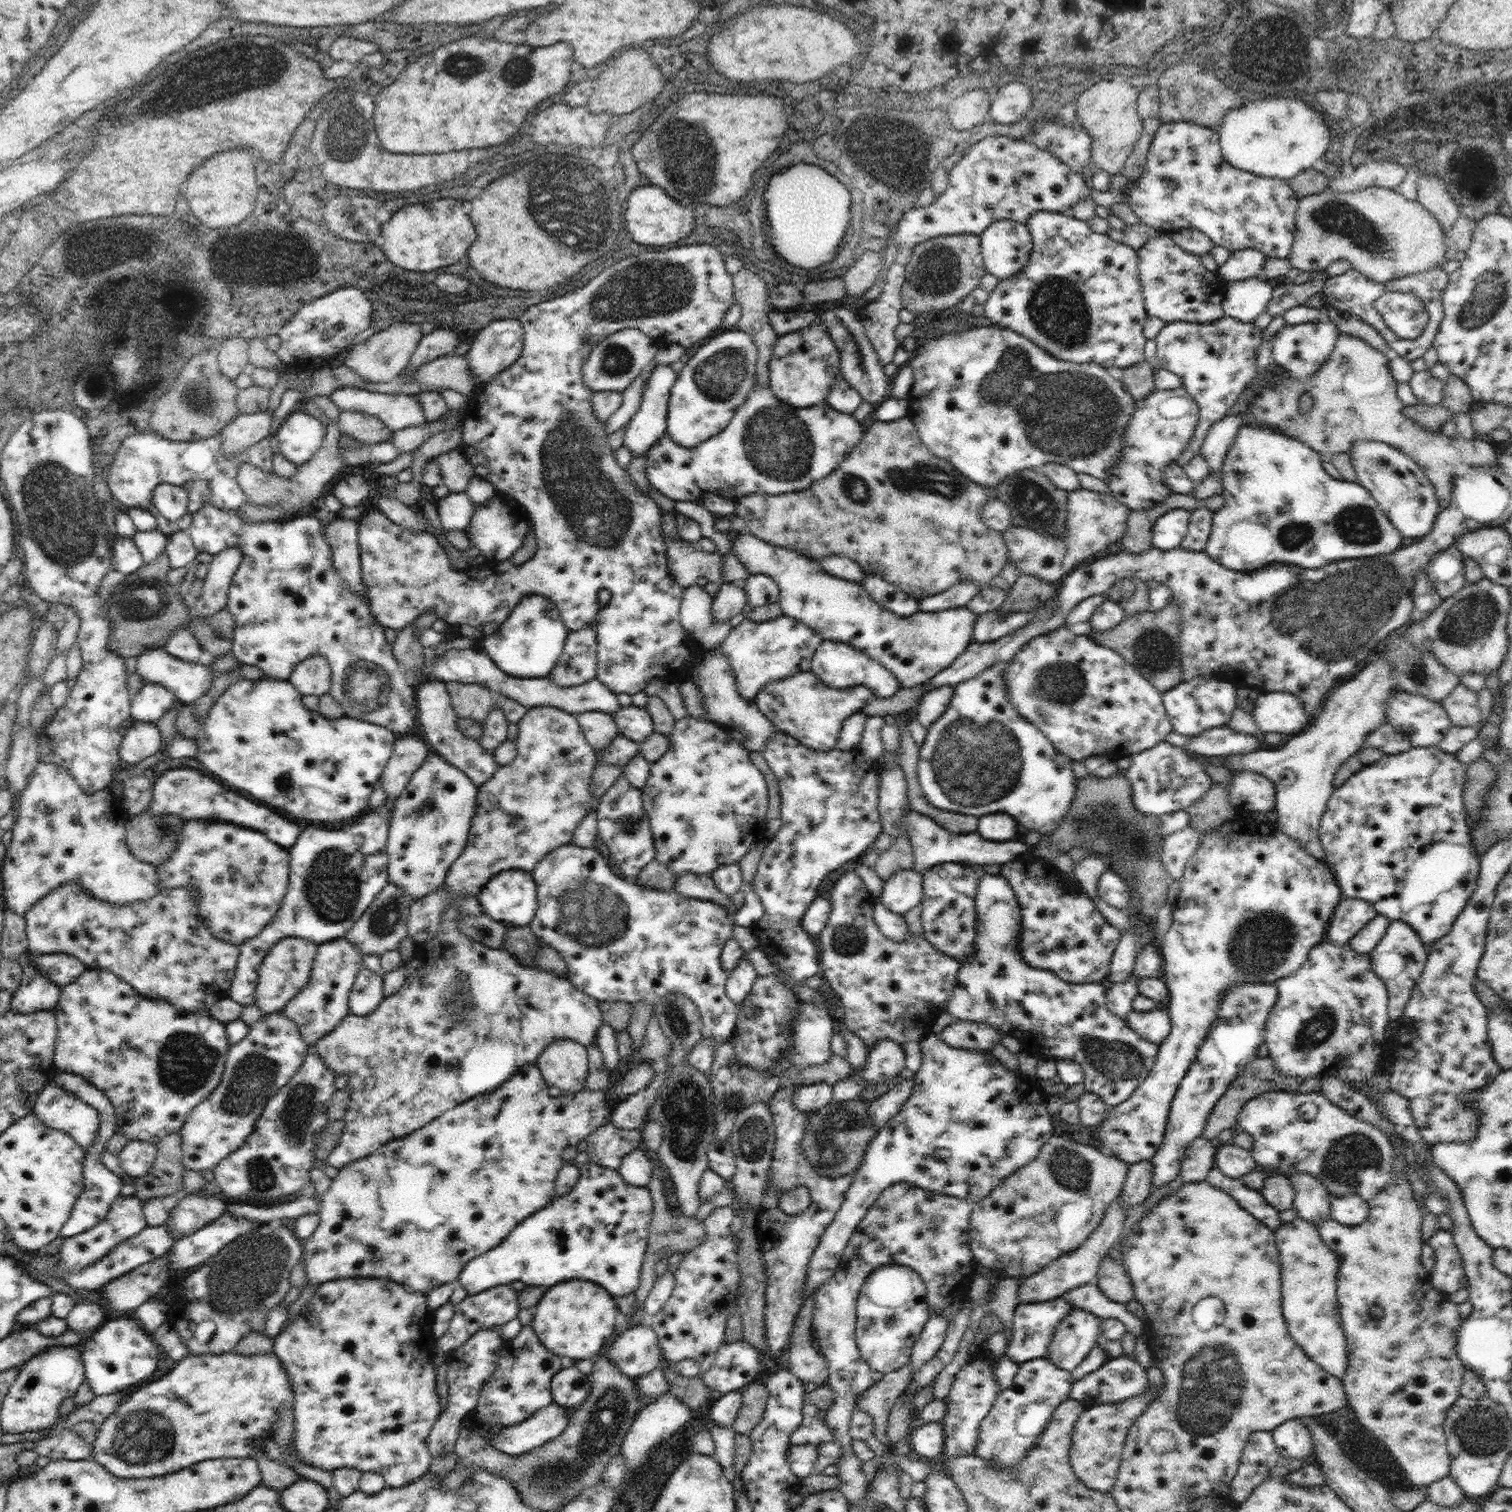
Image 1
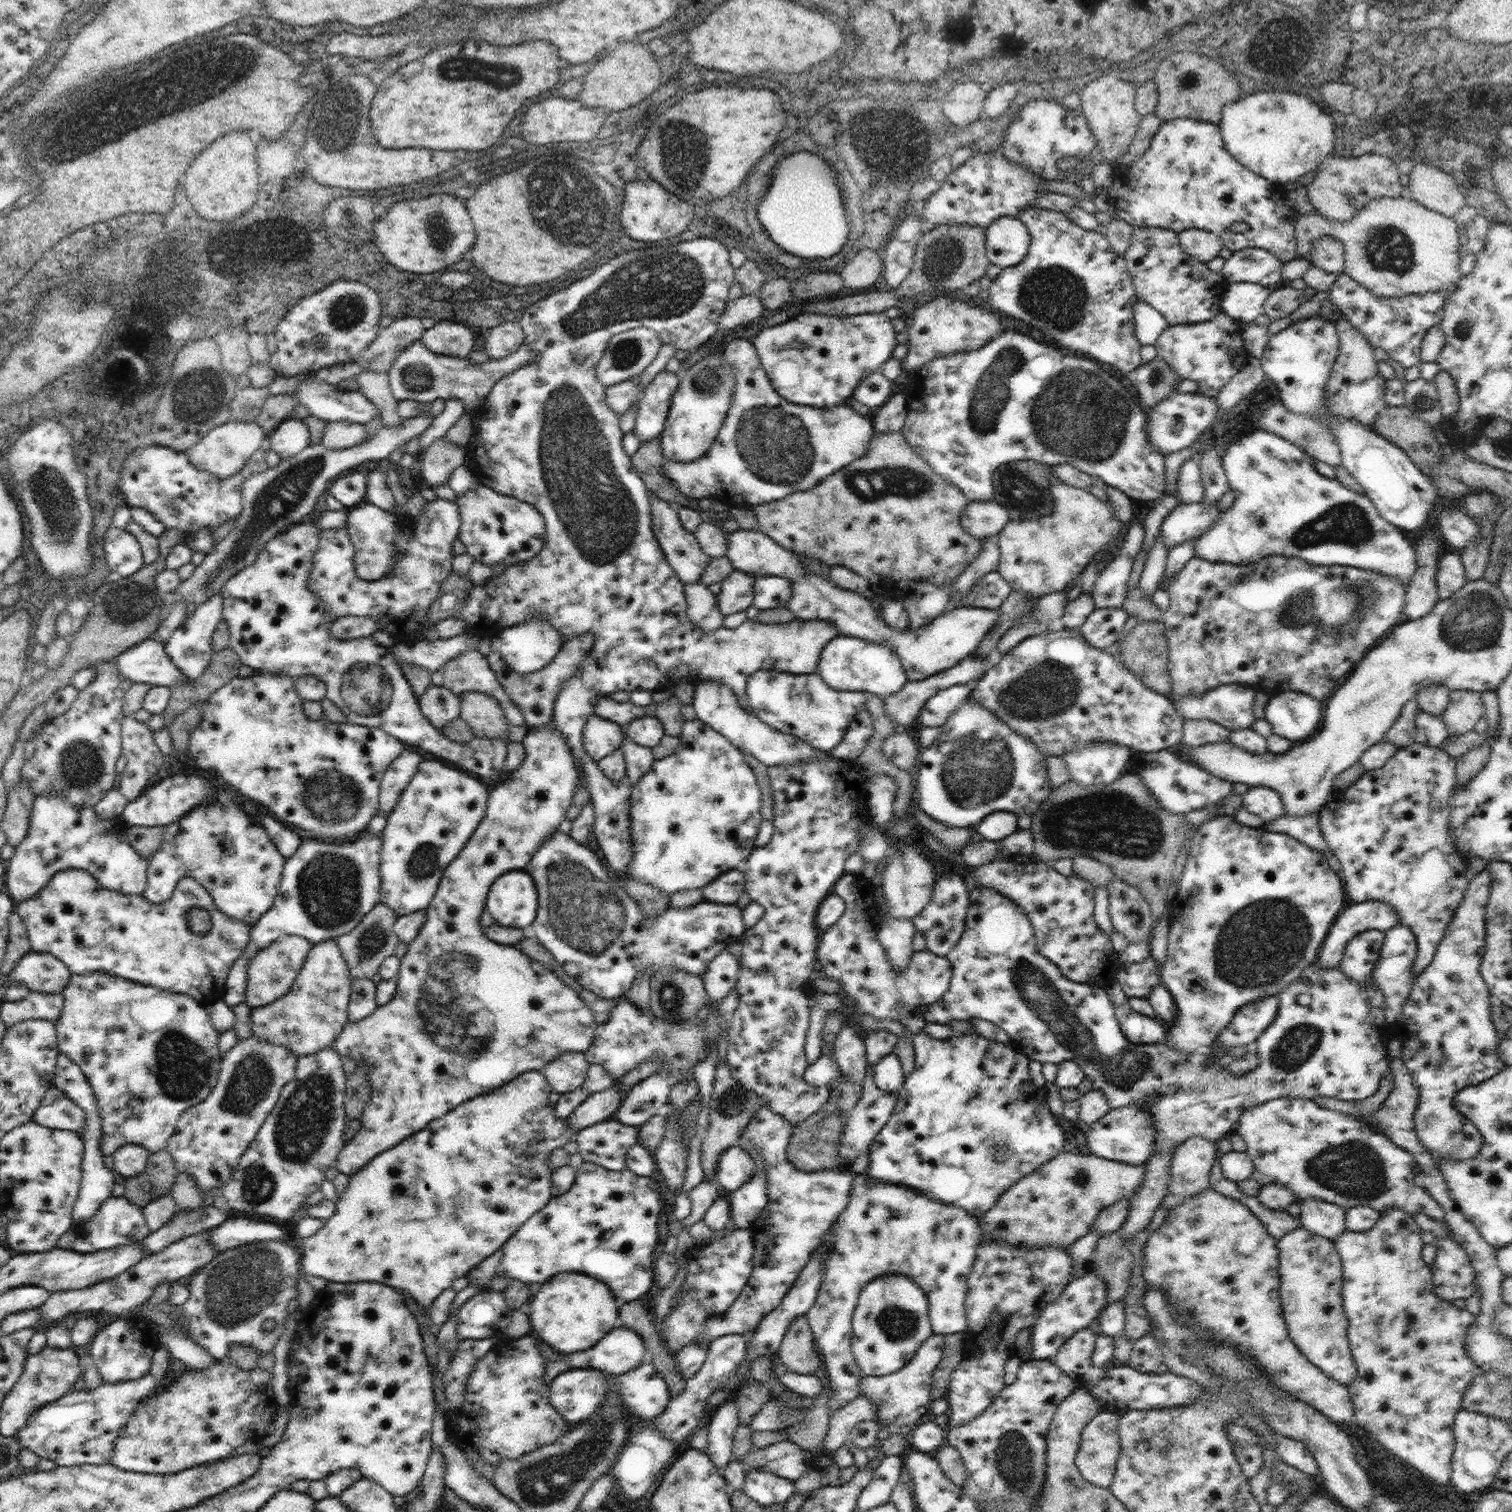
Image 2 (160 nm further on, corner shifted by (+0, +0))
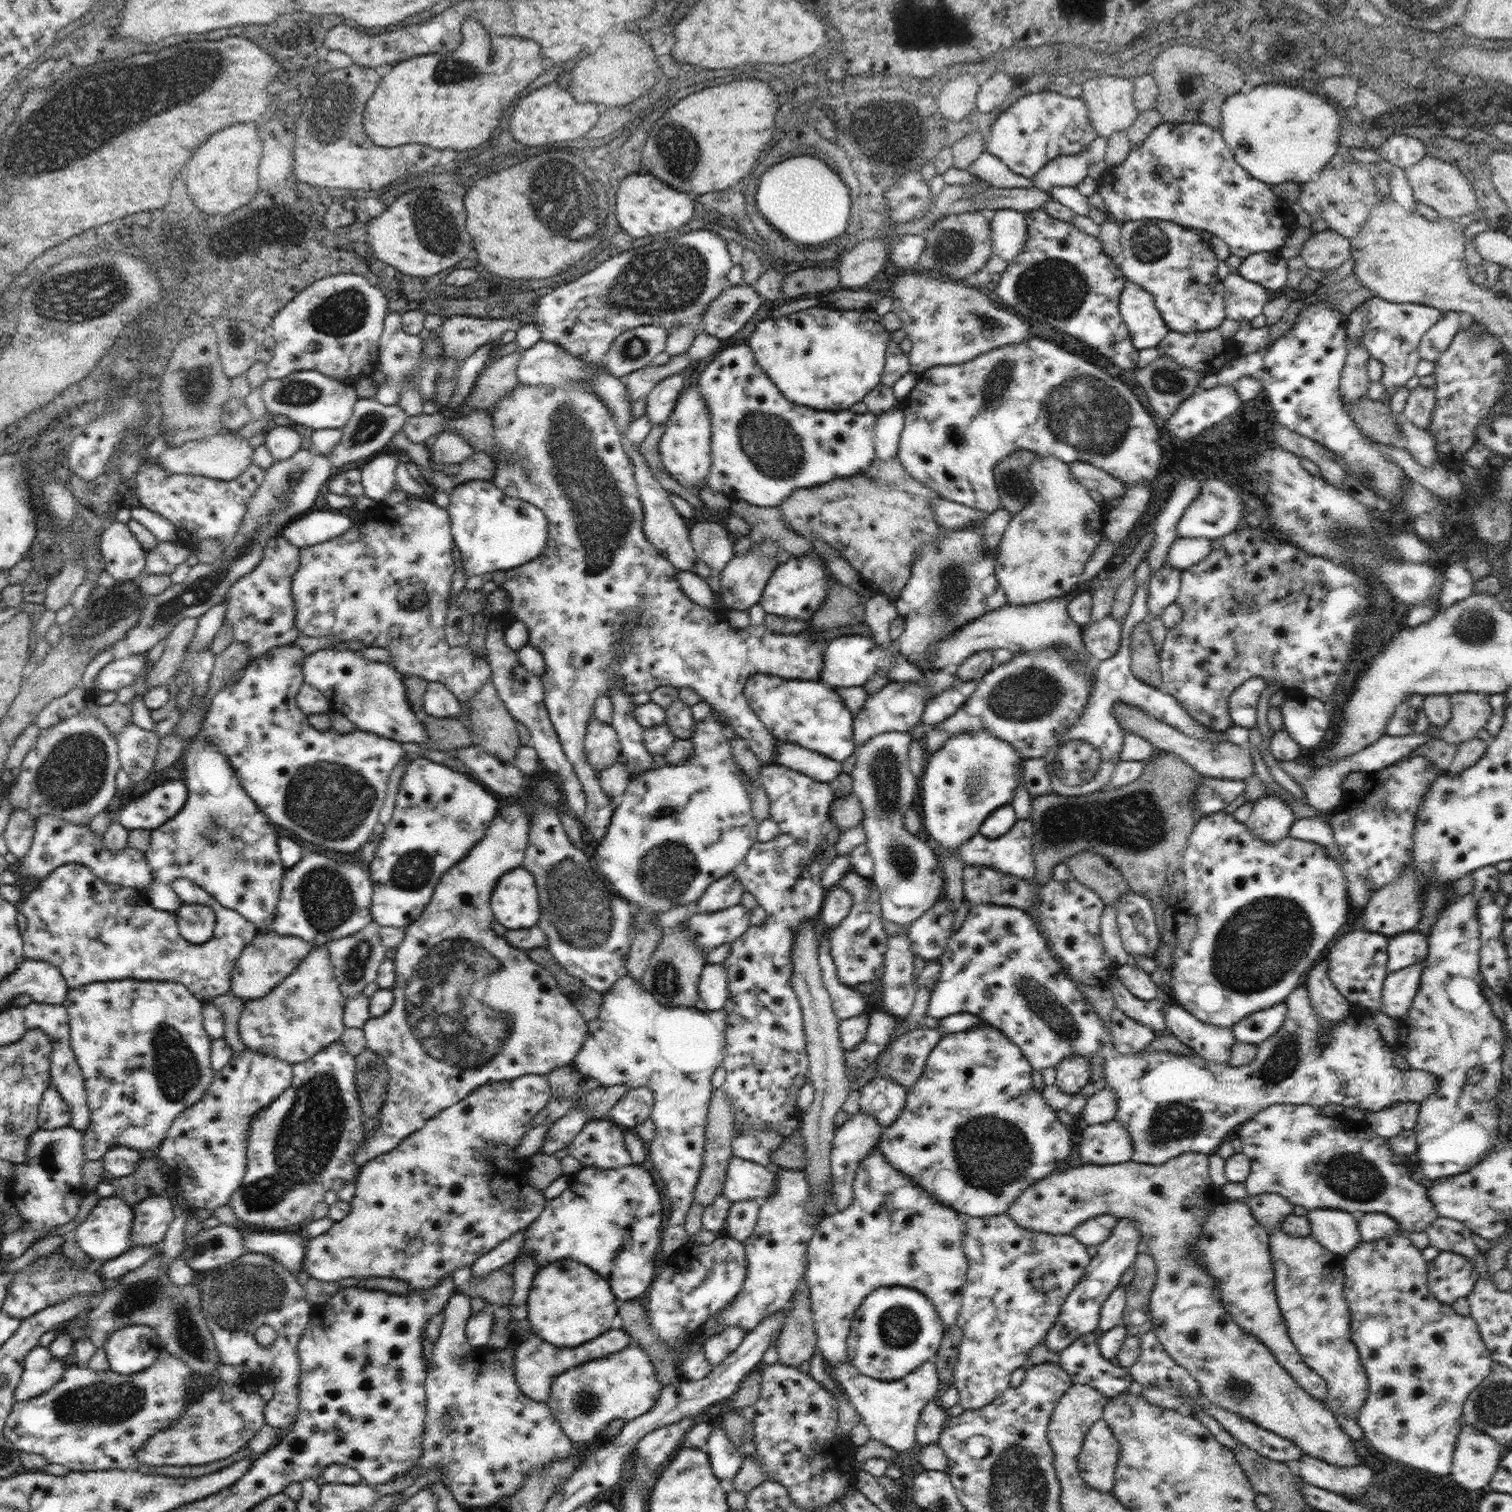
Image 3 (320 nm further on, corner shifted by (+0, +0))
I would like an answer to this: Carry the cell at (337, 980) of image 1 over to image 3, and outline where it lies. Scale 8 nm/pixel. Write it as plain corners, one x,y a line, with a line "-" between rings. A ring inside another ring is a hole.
327,945
312,947
311,953
272,992
256,1000
243,999
244,1006
238,1021
240,1038
247,1048
260,1054
268,1054
291,1065
304,1062
341,1038
346,1027
343,1023
345,1000
334,976
334,965

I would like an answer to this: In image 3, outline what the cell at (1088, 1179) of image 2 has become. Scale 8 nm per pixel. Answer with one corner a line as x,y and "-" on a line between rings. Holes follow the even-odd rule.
1186,1152
1161,1165
1130,1160
1112,1165
1083,1164
1060,1172
1056,1170
1023,1190
1006,1214
1010,1220
1016,1221
1018,1226
1035,1233
1065,1235
1072,1234
1078,1225
1090,1218
1104,1214
1112,1215
1116,1220
1136,1221
1135,1225
1141,1229
1141,1240
1146,1242
1156,1265
1157,1279
1149,1304
1152,1331
1157,1334
1164,1351
1196,1380
1201,1394
1218,1408
1233,1412
1256,1426
1291,1440
1305,1454
1339,1469
1360,1465
1353,1445
1354,1440
1342,1430
1341,1423
1331,1409
1308,1394
1258,1338
1247,1333
1232,1320
1223,1307
1215,1278
1208,1269
1195,1263
1191,1257
1191,1248
1199,1238
1206,1215
1218,1205
1218,1202
1228,1199
1211,1181
1208,1158
1210,1156
1206,1154

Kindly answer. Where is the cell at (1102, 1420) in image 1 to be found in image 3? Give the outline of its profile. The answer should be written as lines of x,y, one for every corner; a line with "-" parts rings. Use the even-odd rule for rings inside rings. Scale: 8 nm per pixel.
1103,1418
1097,1420
1084,1437
1077,1456
1077,1467
1086,1484
1102,1493
1113,1490
1120,1449
1108,1423

